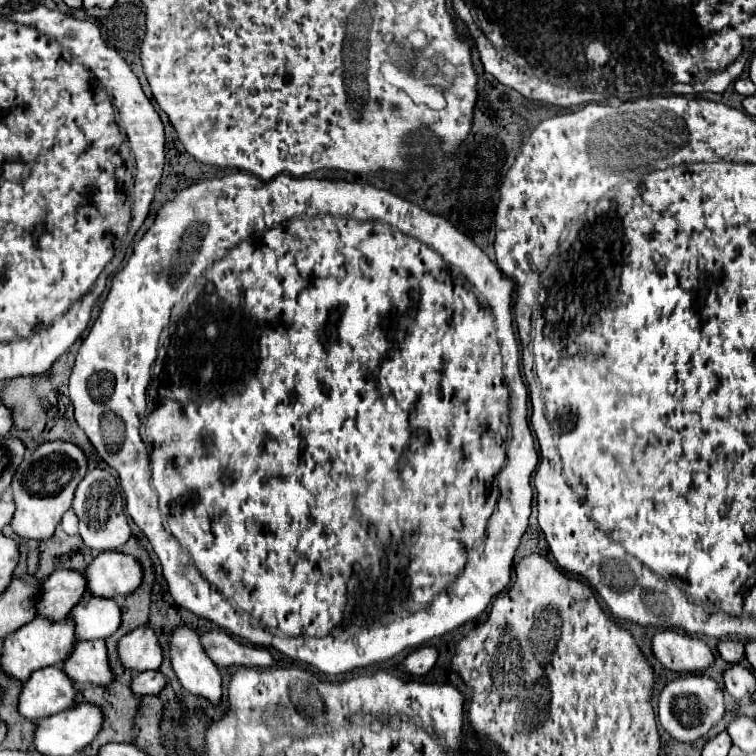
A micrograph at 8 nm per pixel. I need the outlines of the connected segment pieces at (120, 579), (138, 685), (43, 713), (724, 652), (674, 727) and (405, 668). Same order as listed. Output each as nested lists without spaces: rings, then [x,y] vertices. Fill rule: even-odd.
[[[105,551],[105,553],[99,553],[91,565],[85,569],[85,581],[87,581],[87,591],[91,595],[97,595],[97,597],[107,597],[107,599],[113,599],[115,595],[127,595],[127,593],[133,593],[137,589],[137,585],[141,583],[141,565],[131,557],[131,555],[123,555],[123,553],[117,553],[117,551]]]
[[[145,671],[145,673],[135,673],[131,679],[131,691],[137,697],[143,695],[157,695],[165,687],[165,677],[159,671]]]
[[[45,667],[33,671],[31,677],[23,683],[17,709],[23,717],[39,721],[69,709],[73,705],[75,693],[77,689],[69,685],[69,677],[61,673],[61,667]]]
[[[719,641],[717,653],[719,653],[721,659],[725,659],[727,663],[739,663],[739,659],[745,657],[743,645],[737,643],[737,641]]]
[[[697,673],[667,683],[659,693],[659,701],[657,701],[657,717],[661,727],[675,741],[683,741],[683,743],[691,743],[707,735],[707,731],[723,717],[723,713],[725,713],[723,689],[711,677]]]
[[[423,647],[407,655],[407,659],[399,665],[399,669],[409,675],[425,675],[435,665],[437,657],[439,657],[439,651],[435,647]]]

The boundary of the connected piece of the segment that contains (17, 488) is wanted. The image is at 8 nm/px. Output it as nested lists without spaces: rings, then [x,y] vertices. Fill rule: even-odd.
[[[51,441],[37,445],[31,455],[27,453],[23,463],[17,467],[11,491],[15,501],[15,513],[11,529],[21,539],[45,541],[55,533],[65,511],[71,509],[71,501],[77,485],[87,473],[87,457],[83,451],[67,441]]]

